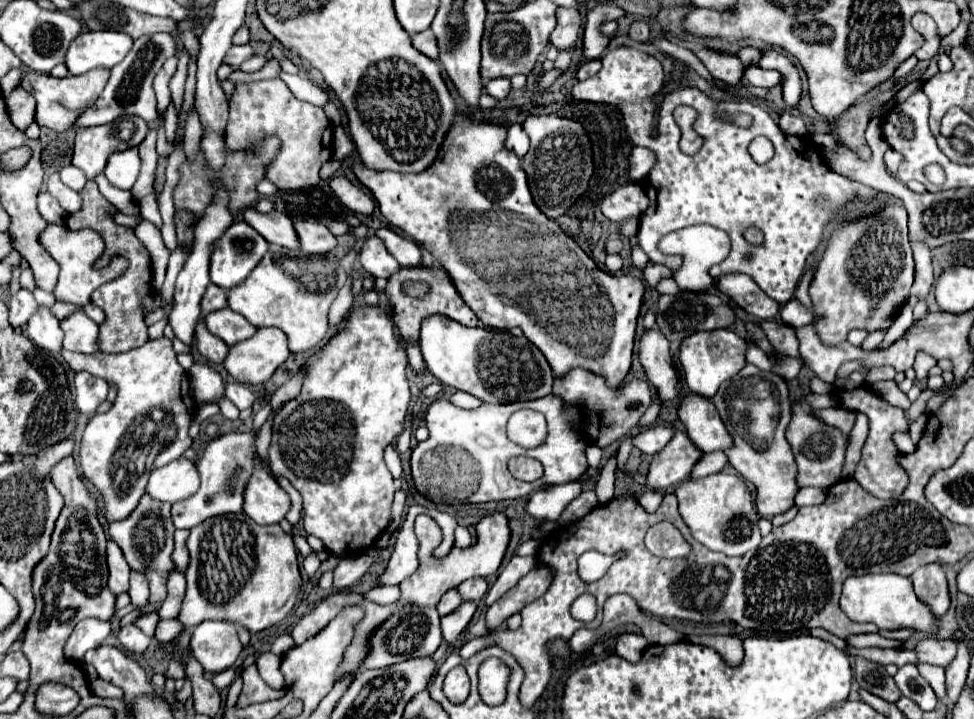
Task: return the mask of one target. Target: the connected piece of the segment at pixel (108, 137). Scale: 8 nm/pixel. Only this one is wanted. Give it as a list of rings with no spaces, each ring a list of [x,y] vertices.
[[[128,116],[128,118],[116,118],[116,122],[104,124],[104,126],[92,126],[84,130],[76,130],[76,146],[74,146],[74,156],[72,164],[78,166],[88,180],[94,180],[96,174],[100,174],[106,166],[106,160],[110,154],[116,150],[128,150],[138,146],[148,134],[148,124],[140,116]]]

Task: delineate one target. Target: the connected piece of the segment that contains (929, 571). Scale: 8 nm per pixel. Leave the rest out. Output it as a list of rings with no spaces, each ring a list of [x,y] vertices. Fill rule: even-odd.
[[[924,564],[920,566],[912,576],[914,592],[916,596],[932,608],[934,614],[942,616],[950,608],[950,594],[948,594],[948,582],[946,574],[940,564]]]

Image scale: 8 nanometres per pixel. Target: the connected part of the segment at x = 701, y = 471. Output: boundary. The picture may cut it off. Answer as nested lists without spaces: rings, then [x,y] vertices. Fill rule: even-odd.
[[[712,452],[712,454],[702,454],[702,458],[696,462],[694,470],[692,470],[692,478],[702,478],[708,474],[716,474],[722,472],[726,466],[728,458],[724,452]]]

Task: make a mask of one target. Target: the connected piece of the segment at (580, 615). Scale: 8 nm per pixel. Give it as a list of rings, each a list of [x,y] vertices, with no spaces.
[[[589,593],[582,594],[574,601],[570,612],[572,617],[577,620],[583,622],[592,621],[595,618],[597,612],[595,598]]]

